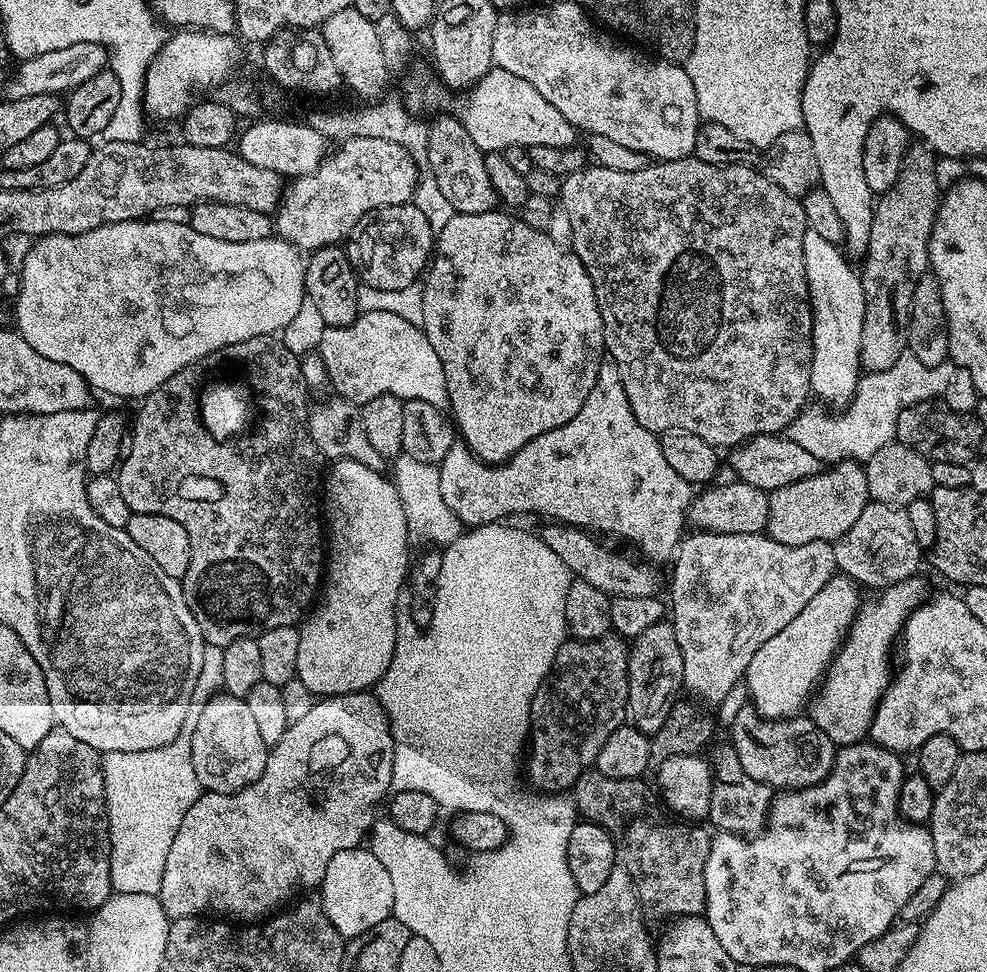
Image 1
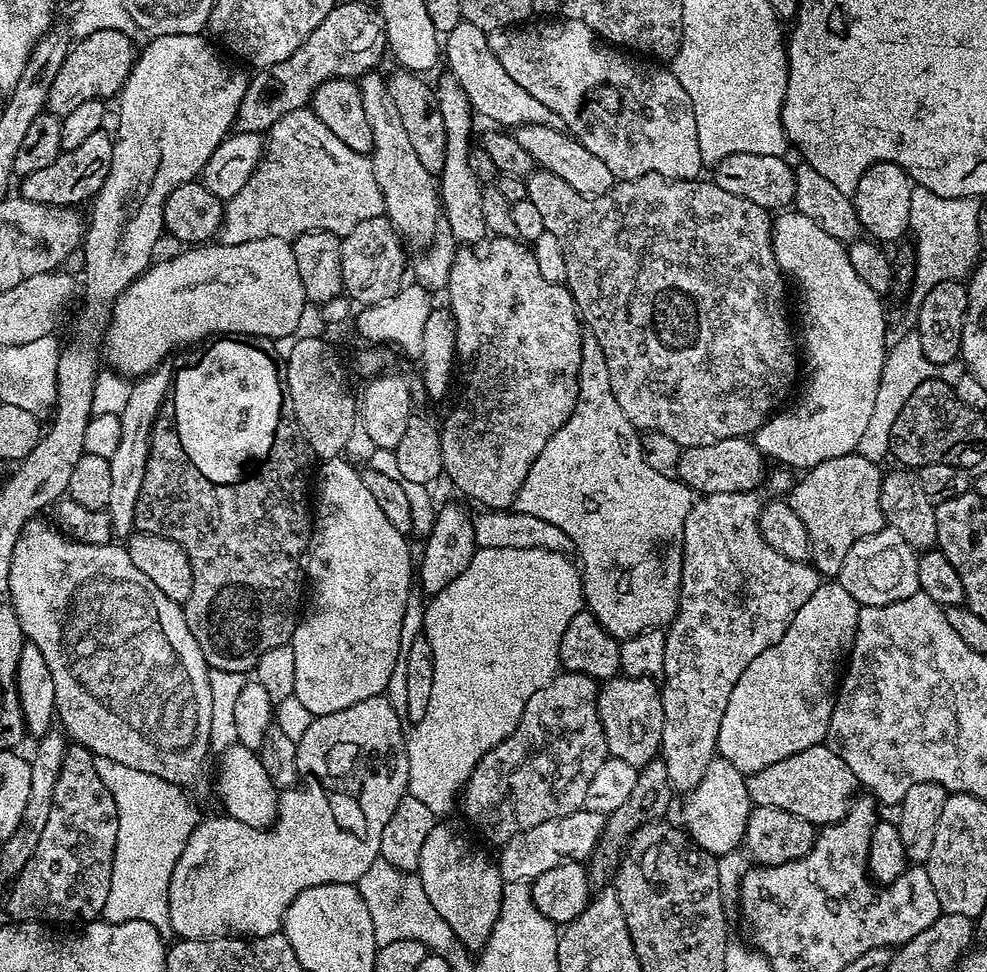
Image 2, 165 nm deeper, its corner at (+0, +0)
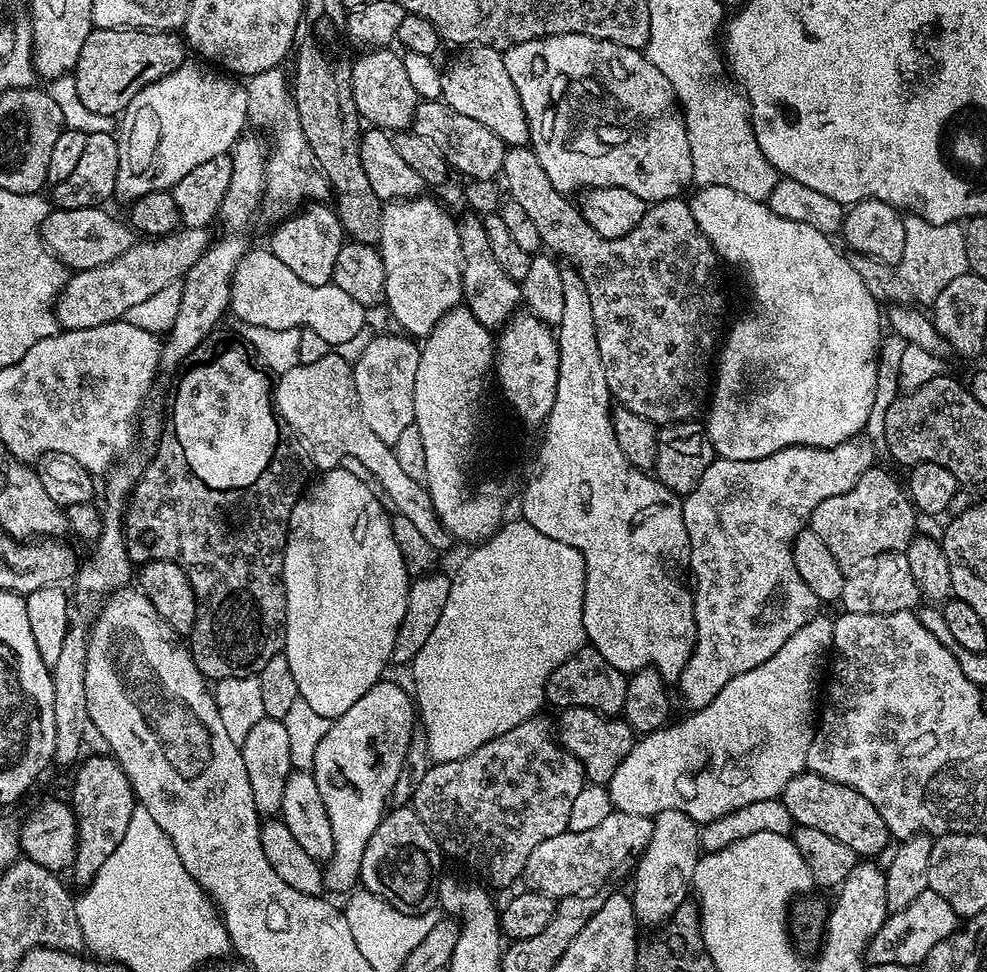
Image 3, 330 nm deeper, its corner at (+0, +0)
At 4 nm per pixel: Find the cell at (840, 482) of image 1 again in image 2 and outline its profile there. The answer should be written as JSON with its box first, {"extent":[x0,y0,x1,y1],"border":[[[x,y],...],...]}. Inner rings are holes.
{"extent":[787,452,885,577],"border":[[[851,452],[807,469],[801,475],[804,477],[793,486],[792,493],[787,493],[788,505],[794,514],[798,514],[798,518],[802,518],[806,534],[810,534],[810,563],[821,577],[839,577],[850,546],[885,528],[882,510],[882,482],[885,473],[880,470],[880,464]]]}

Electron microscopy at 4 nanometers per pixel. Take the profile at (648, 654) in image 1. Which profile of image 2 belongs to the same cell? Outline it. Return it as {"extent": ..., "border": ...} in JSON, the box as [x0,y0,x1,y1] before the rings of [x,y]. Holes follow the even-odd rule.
{"extent":[598,674,664,770],"border":[[[617,674],[599,685],[598,714],[611,759],[630,762],[639,770],[661,755],[664,715],[660,690],[661,685],[650,676]]]}

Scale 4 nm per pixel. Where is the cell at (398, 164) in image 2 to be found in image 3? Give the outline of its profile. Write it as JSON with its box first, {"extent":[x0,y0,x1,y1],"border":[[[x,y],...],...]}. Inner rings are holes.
{"extent":[378,194,464,338],"border":[[[420,194],[415,198],[406,200],[393,200],[385,203],[380,209],[380,243],[378,251],[382,258],[382,266],[384,267],[384,300],[388,308],[392,311],[392,316],[401,324],[403,331],[412,338],[423,338],[429,336],[434,330],[434,326],[442,317],[454,307],[461,303],[464,291],[462,290],[462,278],[460,277],[460,229],[457,221],[451,220],[438,205],[432,200],[427,200],[427,195]]]}

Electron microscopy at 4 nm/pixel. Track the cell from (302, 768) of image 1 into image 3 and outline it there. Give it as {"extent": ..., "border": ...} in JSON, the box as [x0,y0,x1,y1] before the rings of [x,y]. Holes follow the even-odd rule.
{"extent":[310,678,418,893],"border":[[[381,678],[346,714],[329,723],[310,769],[333,830],[334,850],[323,874],[325,885],[336,892],[347,893],[357,887],[366,842],[370,842],[370,834],[378,830],[384,817],[406,758],[406,746],[410,746],[412,732],[418,727],[418,712],[409,689],[407,692],[388,679]]]}

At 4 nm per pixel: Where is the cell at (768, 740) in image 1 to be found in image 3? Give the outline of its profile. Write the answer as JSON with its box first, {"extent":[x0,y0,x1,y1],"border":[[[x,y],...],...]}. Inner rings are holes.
{"extent":[782,770,890,858],"border":[[[805,770],[784,787],[782,799],[786,810],[790,810],[793,821],[799,827],[822,830],[822,834],[838,838],[838,842],[842,842],[842,846],[850,846],[857,857],[876,858],[890,841],[890,833],[886,822],[882,822],[882,814],[878,814],[878,810],[874,810],[874,802],[870,802],[870,798],[862,798],[856,788]]]}

